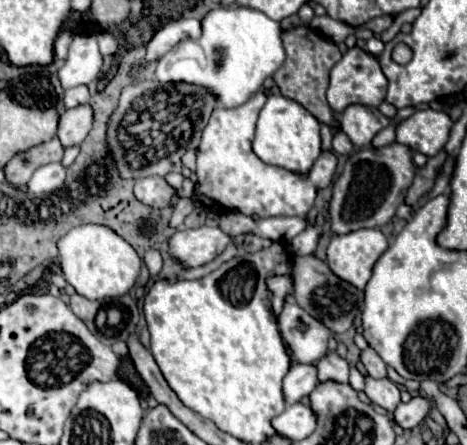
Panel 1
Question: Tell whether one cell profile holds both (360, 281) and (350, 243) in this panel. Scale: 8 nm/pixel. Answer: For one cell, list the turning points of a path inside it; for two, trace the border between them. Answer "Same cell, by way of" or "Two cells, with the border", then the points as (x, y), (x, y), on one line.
Same cell, by way of (356, 280)

